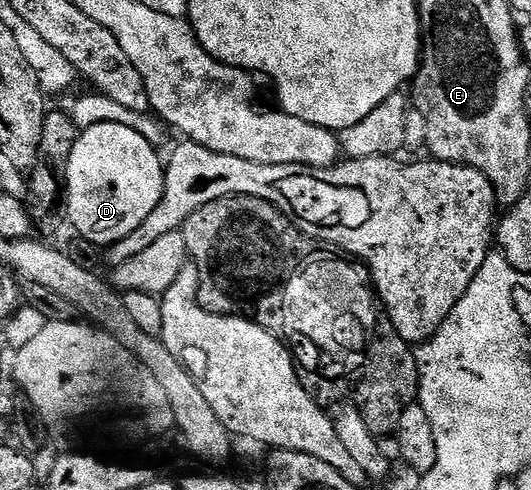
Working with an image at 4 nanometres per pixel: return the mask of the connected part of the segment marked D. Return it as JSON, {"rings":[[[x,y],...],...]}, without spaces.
{"rings":[[[114,123],[91,125],[91,129],[78,134],[63,178],[67,192],[65,196],[67,219],[71,227],[73,223],[80,238],[96,245],[117,243],[120,239],[126,239],[128,235],[135,233],[135,229],[139,229],[147,221],[147,217],[151,217],[165,192],[165,163],[157,155],[160,155],[158,148],[151,146],[143,137],[139,137],[135,129],[127,129],[127,125]]]}

